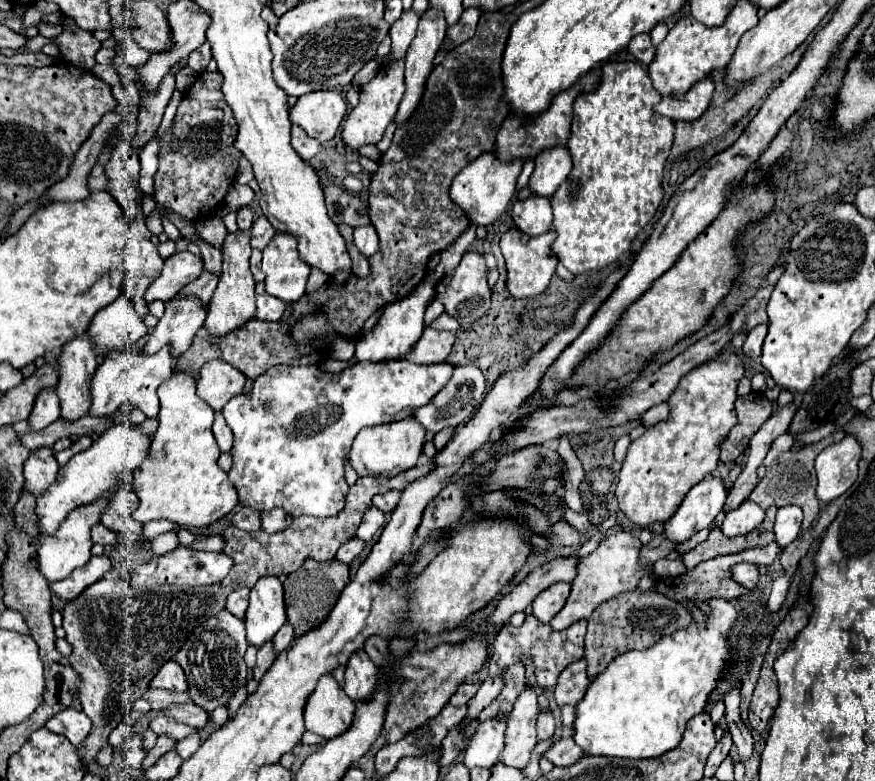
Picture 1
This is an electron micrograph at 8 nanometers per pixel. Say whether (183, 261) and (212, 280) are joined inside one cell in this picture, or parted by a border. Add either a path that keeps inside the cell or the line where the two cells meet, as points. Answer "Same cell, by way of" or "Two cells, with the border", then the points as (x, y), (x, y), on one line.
Two cells, with the border (179, 295), (179, 293), (183, 291), (183, 289), (190, 282), (192, 282), (192, 280), (198, 278), (198, 276), (201, 274), (201, 271), (204, 268)

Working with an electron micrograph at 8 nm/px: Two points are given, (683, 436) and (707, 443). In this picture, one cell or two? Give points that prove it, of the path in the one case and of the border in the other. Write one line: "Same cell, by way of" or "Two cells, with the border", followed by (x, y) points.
Same cell, by way of (702, 432)

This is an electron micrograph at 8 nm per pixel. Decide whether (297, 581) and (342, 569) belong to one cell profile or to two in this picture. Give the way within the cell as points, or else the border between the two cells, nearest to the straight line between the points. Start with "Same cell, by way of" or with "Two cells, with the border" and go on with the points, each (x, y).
Same cell, by way of (319, 578)

